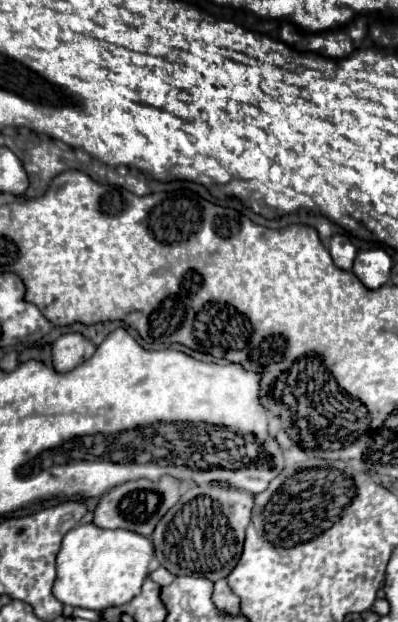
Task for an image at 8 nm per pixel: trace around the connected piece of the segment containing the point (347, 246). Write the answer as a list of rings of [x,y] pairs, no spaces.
[[[335,234],[329,240],[329,252],[333,262],[343,268],[343,270],[351,270],[351,264],[355,260],[355,252],[357,248],[351,244],[351,240],[345,234]]]

